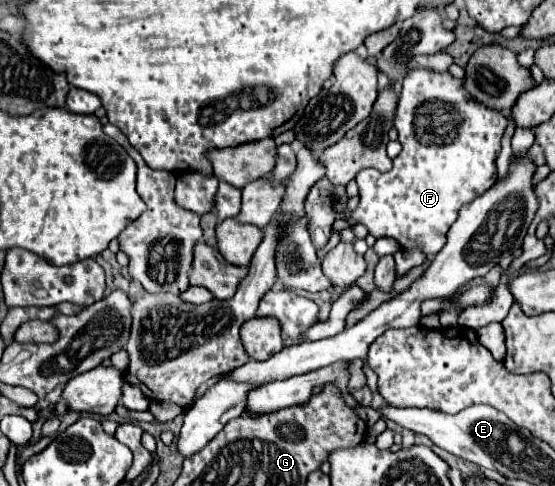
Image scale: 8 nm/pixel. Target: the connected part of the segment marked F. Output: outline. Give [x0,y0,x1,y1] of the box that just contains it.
[351,69,507,257]

